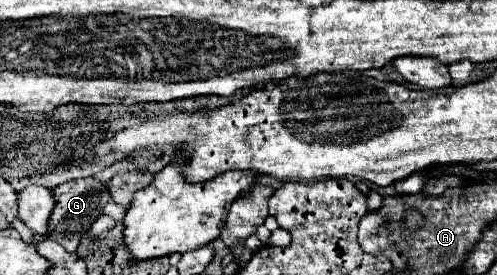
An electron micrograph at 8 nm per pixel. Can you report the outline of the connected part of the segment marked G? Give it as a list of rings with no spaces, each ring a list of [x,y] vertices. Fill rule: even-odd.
[[[86,177],[86,179],[76,179],[76,181],[68,181],[60,187],[54,189],[54,199],[56,199],[56,207],[52,211],[50,217],[50,239],[58,241],[64,249],[68,251],[76,251],[80,245],[82,235],[92,227],[92,223],[102,215],[104,205],[112,199],[108,185],[98,181],[96,177]]]

